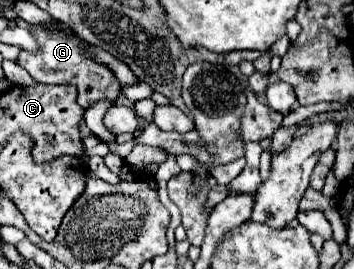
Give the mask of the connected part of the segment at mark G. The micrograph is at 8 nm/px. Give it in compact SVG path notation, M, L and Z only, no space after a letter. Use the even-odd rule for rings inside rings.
M55 23L53 29L47 29L43 25L31 25L31 35L39 43L39 51L31 53L23 49L17 57L17 65L21 65L37 83L45 83L45 85L73 83L79 89L77 101L83 109L93 107L101 99L109 103L117 101L121 93L121 85L117 77L109 67L95 61L95 57L85 49L85 43L71 29L63 27L61 23Z

